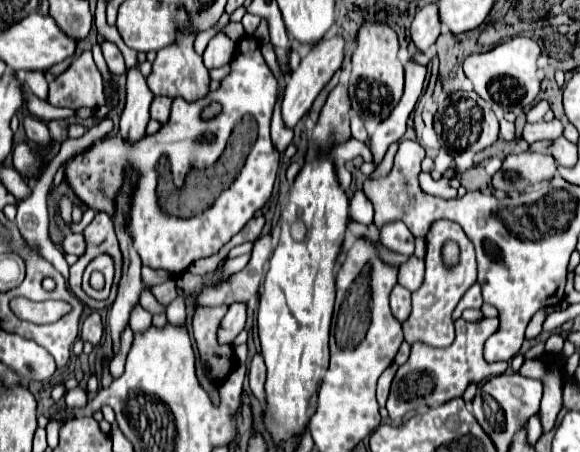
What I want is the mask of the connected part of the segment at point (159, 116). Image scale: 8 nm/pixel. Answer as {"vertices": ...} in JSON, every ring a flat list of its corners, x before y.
{"vertices":[[156,97,152,101,152,107,150,107,152,119,156,119,160,123,166,123,168,117,170,117,170,107,172,107,172,99,168,99,168,97]]}

